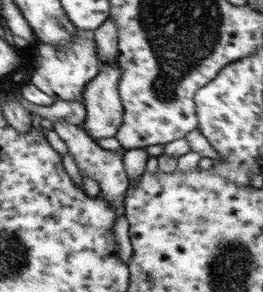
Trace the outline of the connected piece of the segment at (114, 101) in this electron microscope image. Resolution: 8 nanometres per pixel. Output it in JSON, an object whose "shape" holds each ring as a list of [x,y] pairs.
{"shape":[[[119,61],[102,63],[98,75],[88,82],[83,101],[86,117],[83,129],[95,141],[115,137],[123,122],[123,103],[119,97],[118,85],[121,76]]]}

